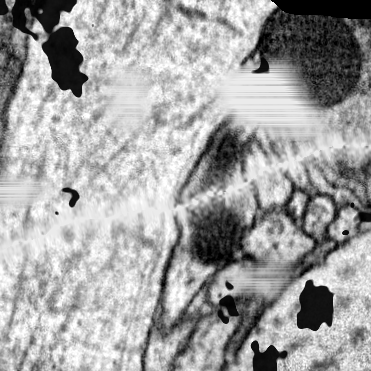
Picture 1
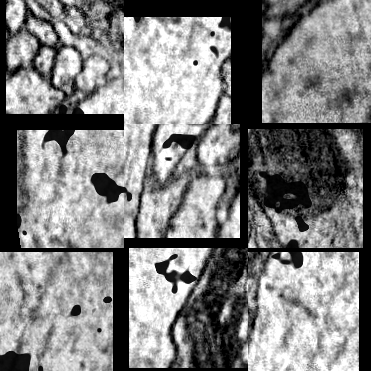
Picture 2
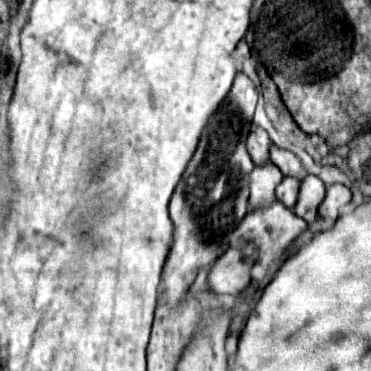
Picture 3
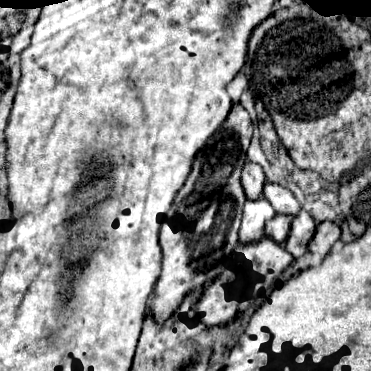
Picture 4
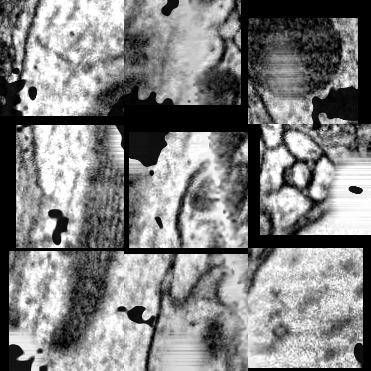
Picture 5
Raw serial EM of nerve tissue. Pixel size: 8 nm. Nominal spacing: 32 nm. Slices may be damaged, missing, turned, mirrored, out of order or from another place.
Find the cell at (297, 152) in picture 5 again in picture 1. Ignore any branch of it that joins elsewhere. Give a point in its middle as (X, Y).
(298, 175)

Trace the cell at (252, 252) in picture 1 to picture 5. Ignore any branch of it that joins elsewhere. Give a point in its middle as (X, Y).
(288, 206)

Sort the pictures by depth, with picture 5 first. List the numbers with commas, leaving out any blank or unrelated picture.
5, 4, 3, 2, 1

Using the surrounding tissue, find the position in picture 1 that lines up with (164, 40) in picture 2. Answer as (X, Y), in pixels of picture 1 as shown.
(187, 34)

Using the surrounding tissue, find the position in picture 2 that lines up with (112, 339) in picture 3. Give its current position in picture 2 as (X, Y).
(98, 346)

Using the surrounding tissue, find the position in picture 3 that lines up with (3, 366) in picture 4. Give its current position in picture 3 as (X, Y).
(21, 347)

